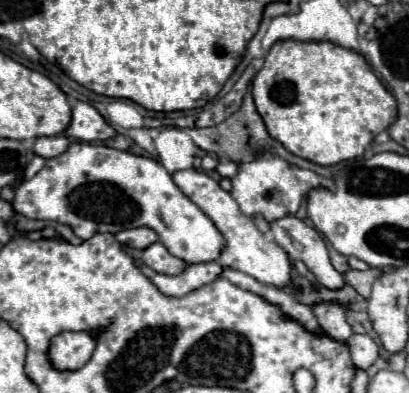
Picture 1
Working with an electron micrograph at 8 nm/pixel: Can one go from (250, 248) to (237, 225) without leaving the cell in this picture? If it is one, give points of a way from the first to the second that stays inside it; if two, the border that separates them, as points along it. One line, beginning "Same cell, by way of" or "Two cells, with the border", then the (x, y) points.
Same cell, by way of (253, 232)

